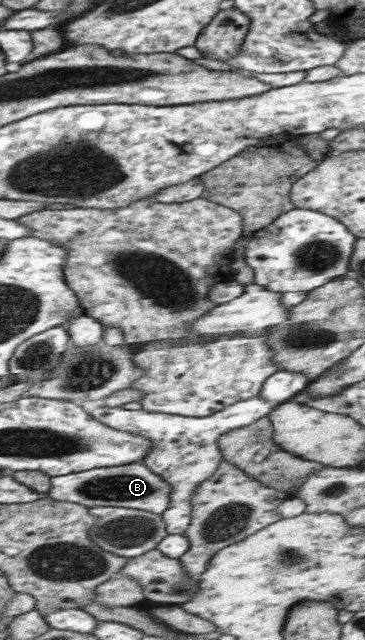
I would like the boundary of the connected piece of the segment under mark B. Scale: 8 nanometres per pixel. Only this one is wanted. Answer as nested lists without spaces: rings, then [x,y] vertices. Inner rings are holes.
[[[143,462],[130,463],[129,466],[117,468],[97,468],[89,471],[75,472],[69,475],[60,475],[52,478],[52,488],[48,493],[53,500],[71,501],[89,507],[125,507],[129,509],[145,510],[155,515],[163,515],[171,505],[172,485],[155,473]]]

